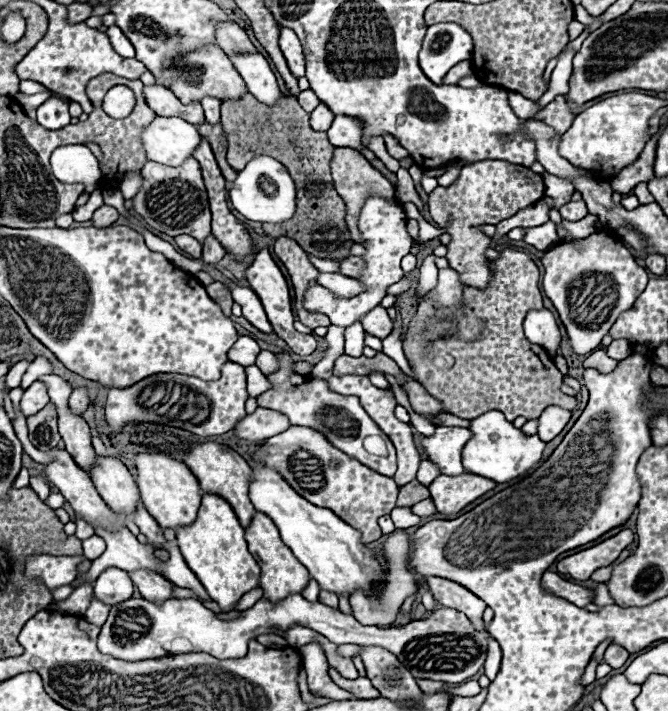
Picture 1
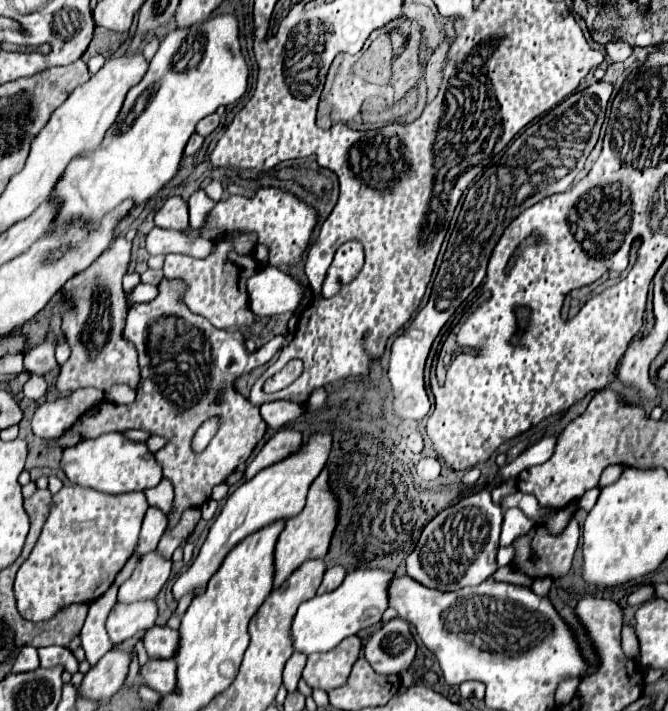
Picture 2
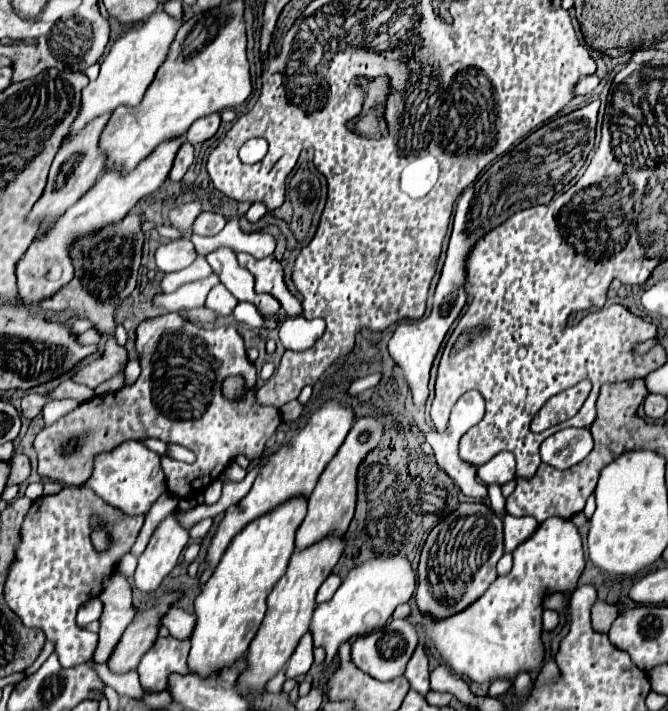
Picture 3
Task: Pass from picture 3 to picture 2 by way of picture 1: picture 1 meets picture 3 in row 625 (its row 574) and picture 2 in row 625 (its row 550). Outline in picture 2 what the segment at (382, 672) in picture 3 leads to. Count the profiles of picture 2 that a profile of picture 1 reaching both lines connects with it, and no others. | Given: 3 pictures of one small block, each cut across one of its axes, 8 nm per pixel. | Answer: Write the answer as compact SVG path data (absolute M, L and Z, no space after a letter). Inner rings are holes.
M402 618L386 622L364 644L364 658L378 674L400 674L410 668L416 656L416 642Z

